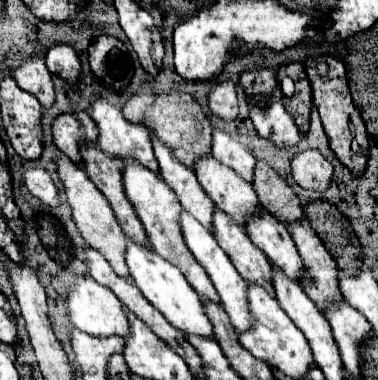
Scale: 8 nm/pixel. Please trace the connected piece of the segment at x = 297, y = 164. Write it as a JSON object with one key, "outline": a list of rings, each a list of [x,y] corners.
{"outline":[[[305,150],[291,158],[291,174],[299,186],[323,192],[331,182],[333,166],[321,156],[321,152]]]}

